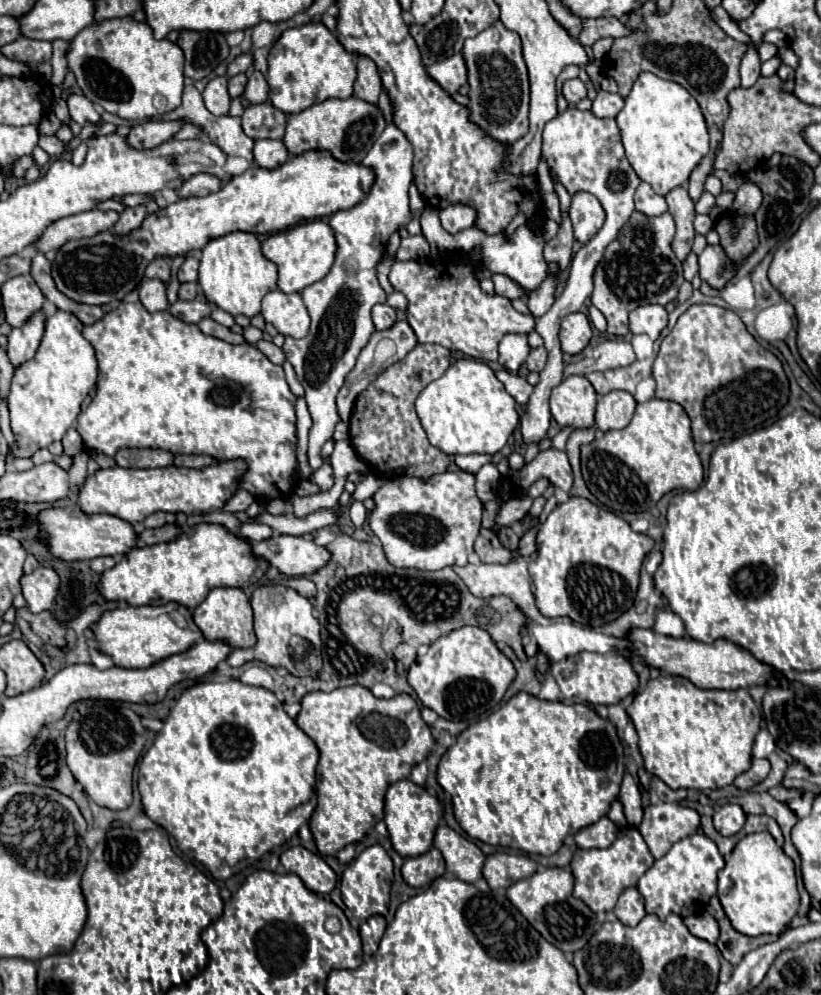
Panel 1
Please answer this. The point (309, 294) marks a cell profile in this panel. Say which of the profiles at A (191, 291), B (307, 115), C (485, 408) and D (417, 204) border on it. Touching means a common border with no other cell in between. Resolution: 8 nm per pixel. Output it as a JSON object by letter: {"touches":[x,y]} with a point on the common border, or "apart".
{"A":"apart","B":{"touches":[373,143]},"C":"apart","D":{"touches":[408,201]}}

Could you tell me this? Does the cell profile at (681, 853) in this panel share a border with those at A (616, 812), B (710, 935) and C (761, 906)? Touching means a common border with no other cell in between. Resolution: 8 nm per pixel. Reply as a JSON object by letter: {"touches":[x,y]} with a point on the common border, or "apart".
{"A":"apart","B":{"touches":[694,913]},"C":{"touches":[716,877]}}

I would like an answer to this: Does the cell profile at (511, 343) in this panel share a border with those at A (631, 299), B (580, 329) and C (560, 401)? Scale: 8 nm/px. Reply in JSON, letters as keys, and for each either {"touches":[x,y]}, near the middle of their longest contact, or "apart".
{"A":"apart","B":"apart","C":"apart"}

